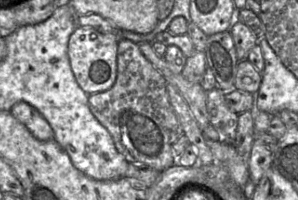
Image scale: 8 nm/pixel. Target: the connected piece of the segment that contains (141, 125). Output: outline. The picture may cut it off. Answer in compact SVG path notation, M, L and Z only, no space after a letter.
M122 38L118 43L114 85L88 97L92 114L108 130L117 151L126 161L145 164L159 172L175 164L172 146L183 135L168 98L167 84L164 76L142 54L139 45Z

